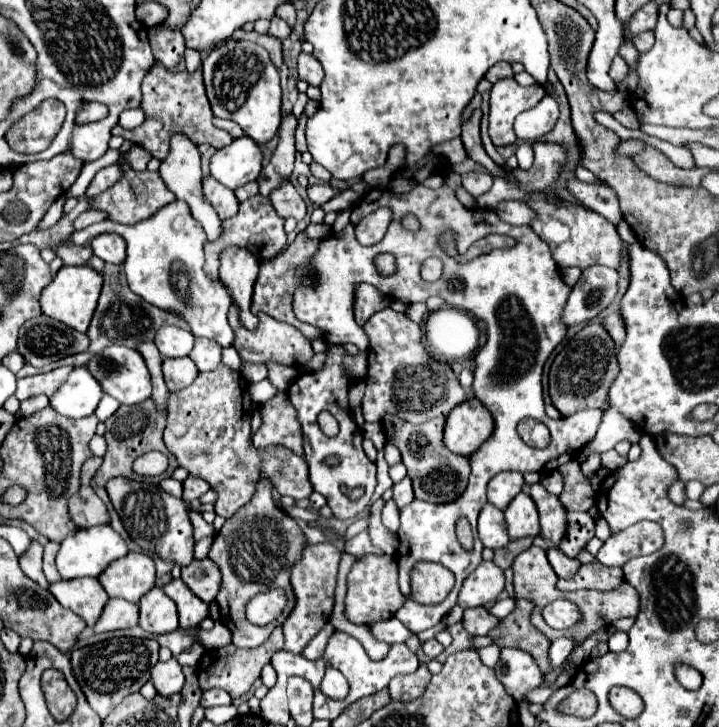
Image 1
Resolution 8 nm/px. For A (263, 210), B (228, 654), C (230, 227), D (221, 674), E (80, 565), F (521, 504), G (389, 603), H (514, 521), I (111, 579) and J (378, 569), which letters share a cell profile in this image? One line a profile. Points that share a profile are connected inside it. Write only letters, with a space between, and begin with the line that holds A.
A C
B D
E
F H
G J
I

